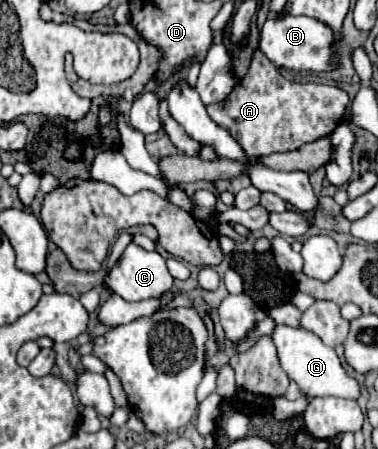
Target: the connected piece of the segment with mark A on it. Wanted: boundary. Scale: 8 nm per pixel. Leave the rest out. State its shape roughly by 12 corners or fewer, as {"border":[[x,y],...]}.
{"border":[[258,50],[208,116],[246,156],[328,136],[348,96]]}

